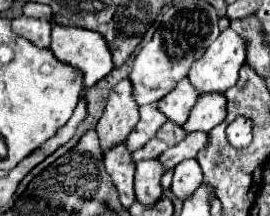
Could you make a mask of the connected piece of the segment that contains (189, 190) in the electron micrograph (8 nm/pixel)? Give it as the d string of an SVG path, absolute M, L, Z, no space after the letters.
M186 160L182 164L178 164L178 168L174 168L174 178L172 178L172 194L180 200L190 198L198 184L202 184L202 170L200 164L196 160Z

